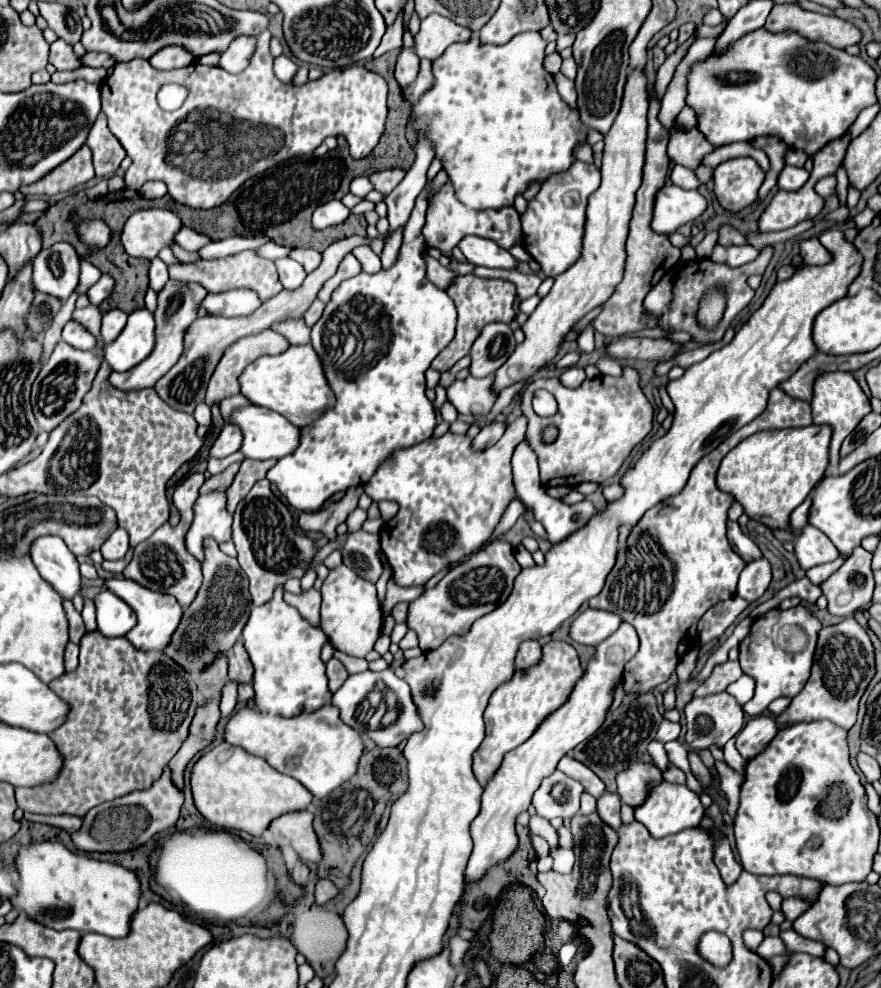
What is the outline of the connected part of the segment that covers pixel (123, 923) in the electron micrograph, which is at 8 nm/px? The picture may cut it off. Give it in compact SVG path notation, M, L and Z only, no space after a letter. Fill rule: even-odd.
M59 842L23 846L15 866L19 874L19 892L13 904L29 918L53 930L71 928L81 934L95 932L109 938L129 936L131 920L141 900L141 882L135 872L113 862L77 856Z

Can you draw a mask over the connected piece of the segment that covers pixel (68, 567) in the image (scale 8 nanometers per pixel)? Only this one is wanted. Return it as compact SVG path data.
M59 536L37 538L31 548L31 560L35 562L41 578L45 578L61 598L71 600L79 592L79 562Z

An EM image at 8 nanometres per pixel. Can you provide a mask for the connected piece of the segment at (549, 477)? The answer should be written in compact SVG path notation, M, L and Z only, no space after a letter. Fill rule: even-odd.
M623 366L623 374L619 378L597 376L593 380L585 380L575 390L561 386L559 378L533 380L525 386L521 396L521 410L529 420L527 442L539 456L543 486L579 486L581 482L605 484L619 472L631 450L651 432L655 416L651 402L639 386L639 372L631 366ZM539 388L549 390L559 404L557 414L551 418L539 418L531 408L533 394ZM547 426L553 426L559 432L553 442L543 440L543 430Z

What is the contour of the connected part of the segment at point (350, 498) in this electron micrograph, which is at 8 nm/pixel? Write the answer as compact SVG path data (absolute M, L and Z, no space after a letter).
M363 486L349 488L339 502L323 506L319 512L301 512L297 524L305 532L323 532L329 540L335 538L335 528L347 520L347 516L357 508L357 500L363 494Z

